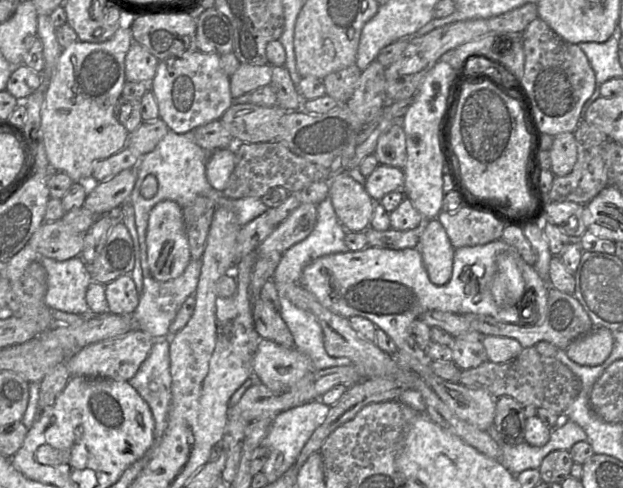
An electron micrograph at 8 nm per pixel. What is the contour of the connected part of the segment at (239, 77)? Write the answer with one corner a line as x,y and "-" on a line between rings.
240,64
233,75
229,77
230,93
233,99
270,85
273,66

